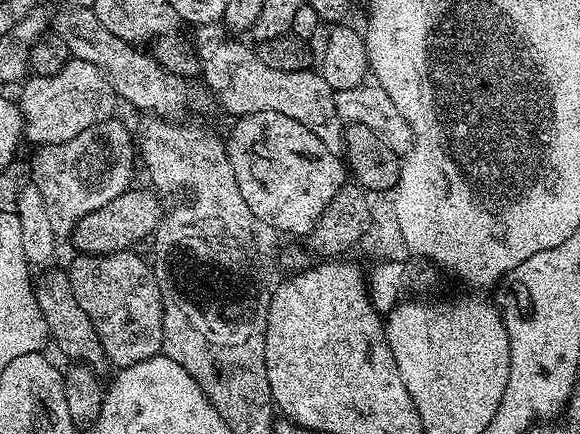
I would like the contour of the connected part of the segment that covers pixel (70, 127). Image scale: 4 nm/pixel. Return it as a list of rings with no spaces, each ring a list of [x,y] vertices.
[[[69,57],[62,72],[54,76],[32,76],[19,87],[18,105],[24,118],[24,138],[36,142],[37,147],[62,144],[74,140],[78,132],[86,132],[99,122],[109,121],[116,110],[118,95],[94,64]]]

